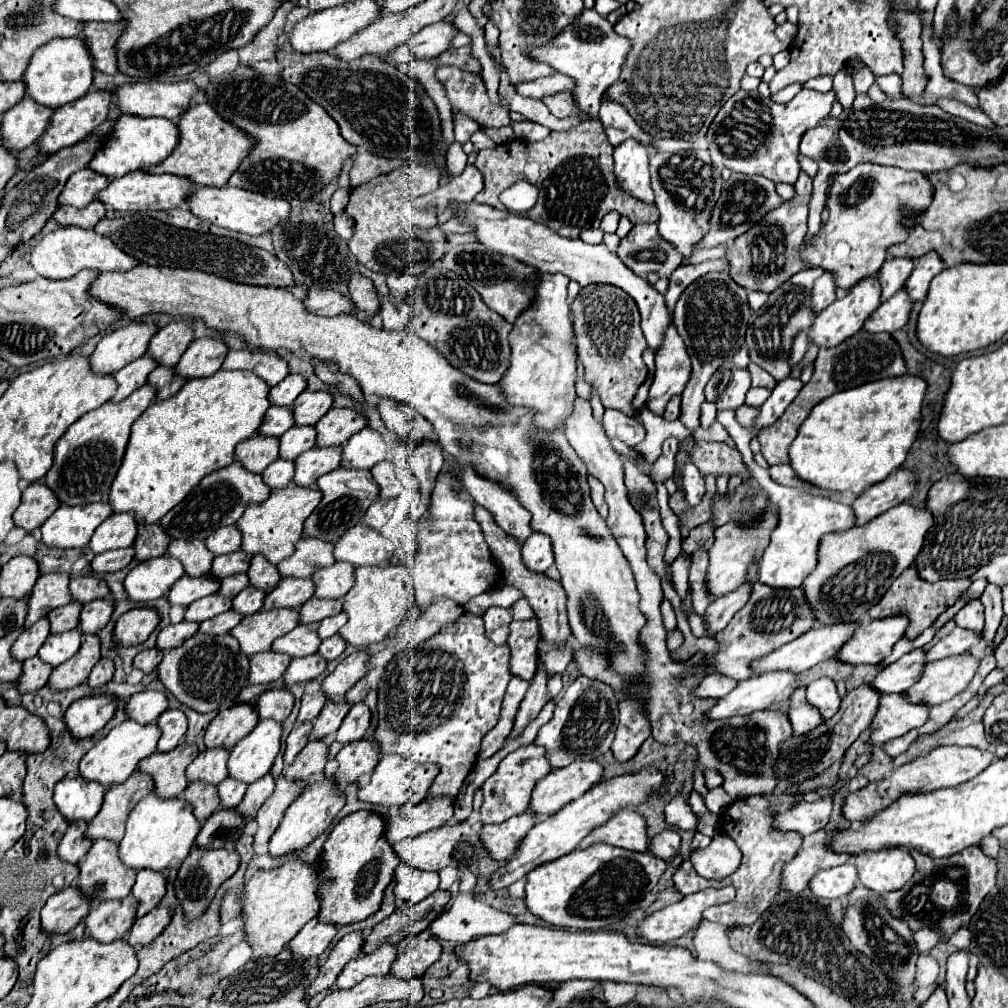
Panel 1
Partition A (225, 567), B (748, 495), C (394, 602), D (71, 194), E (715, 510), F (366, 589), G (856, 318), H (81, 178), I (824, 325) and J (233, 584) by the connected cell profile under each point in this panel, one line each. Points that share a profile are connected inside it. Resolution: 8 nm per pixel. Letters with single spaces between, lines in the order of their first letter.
A
B E
C F
D H
G I
J

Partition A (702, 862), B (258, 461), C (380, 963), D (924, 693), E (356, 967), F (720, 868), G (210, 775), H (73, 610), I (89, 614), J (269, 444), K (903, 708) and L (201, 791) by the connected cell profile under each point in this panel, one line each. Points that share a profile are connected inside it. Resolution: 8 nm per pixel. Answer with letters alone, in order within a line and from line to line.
A F
B J
C E
D
G
H
I
K
L

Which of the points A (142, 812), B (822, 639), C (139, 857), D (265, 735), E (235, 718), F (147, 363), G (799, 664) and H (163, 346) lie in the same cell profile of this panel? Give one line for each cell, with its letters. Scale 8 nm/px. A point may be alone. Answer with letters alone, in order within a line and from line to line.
A C
B G
D
E
F
H

